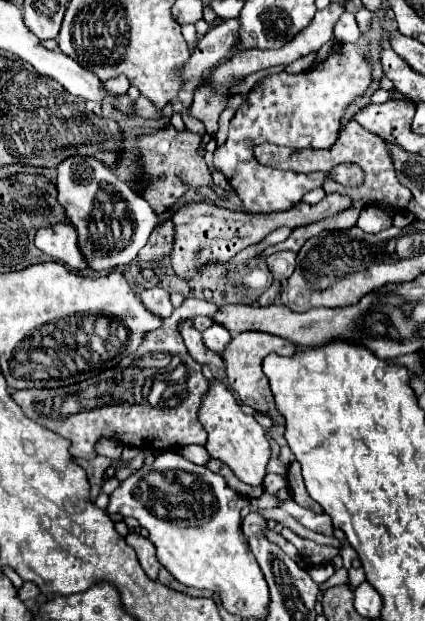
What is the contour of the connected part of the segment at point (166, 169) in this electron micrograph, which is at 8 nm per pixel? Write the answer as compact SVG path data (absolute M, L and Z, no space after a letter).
M171 124L165 126L163 130L159 130L157 134L139 138L141 162L143 162L143 170L147 174L147 182L143 184L143 198L153 206L153 210L157 214L171 208L185 190L213 184L211 172L209 172L203 156L199 154L201 140L203 140L201 134L193 134L191 130L179 132Z

